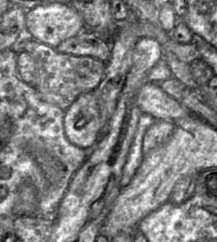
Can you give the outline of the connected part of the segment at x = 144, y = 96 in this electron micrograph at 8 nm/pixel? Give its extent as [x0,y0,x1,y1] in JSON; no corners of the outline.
[137,82,191,120]

